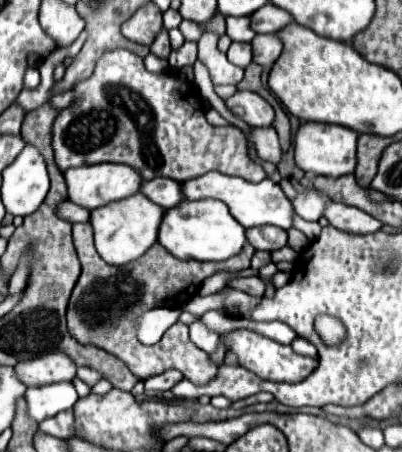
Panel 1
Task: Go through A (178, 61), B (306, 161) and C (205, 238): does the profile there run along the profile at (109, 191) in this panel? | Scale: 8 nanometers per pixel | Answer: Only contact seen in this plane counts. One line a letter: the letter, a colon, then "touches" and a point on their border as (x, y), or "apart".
A: apart
B: apart
C: apart

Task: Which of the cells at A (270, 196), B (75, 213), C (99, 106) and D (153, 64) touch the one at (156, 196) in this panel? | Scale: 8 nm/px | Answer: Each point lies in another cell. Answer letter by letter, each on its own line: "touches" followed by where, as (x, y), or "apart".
A: touches (180, 190)
B: apart
C: touches (163, 177)
D: apart

